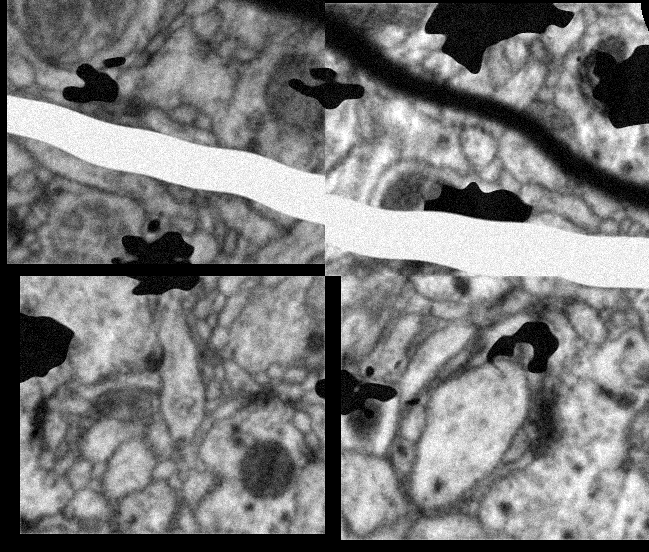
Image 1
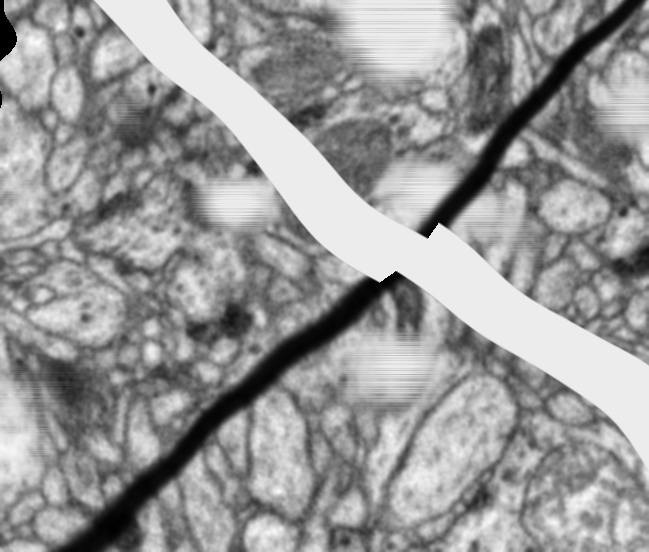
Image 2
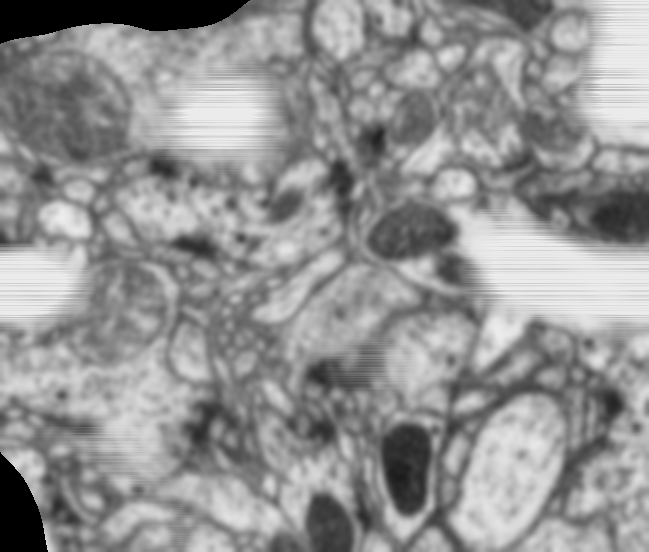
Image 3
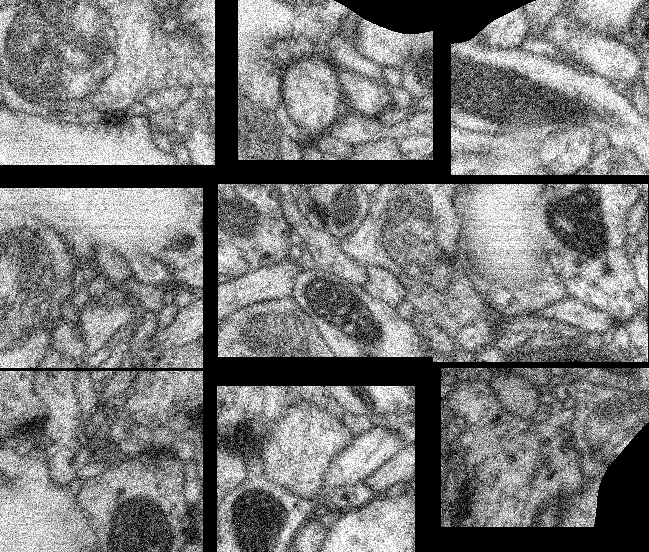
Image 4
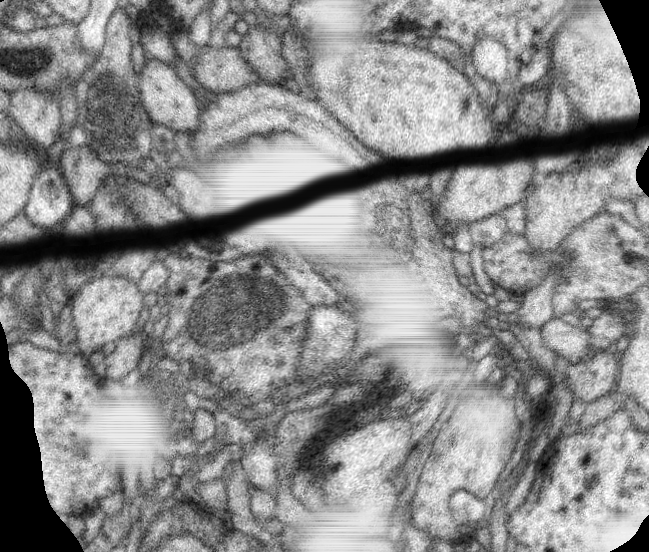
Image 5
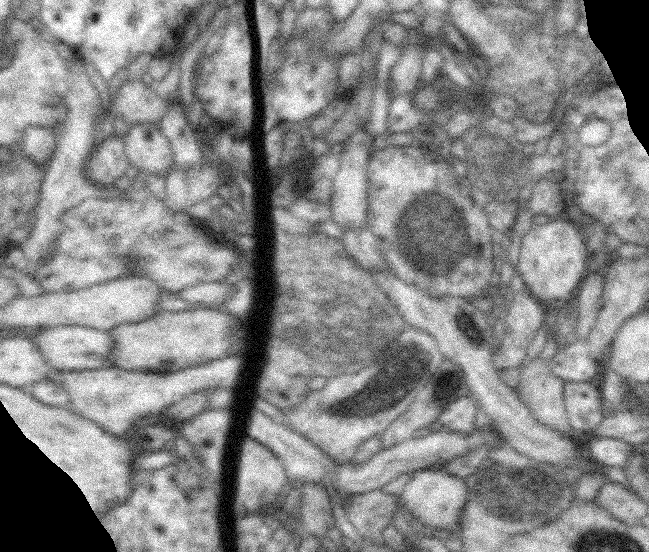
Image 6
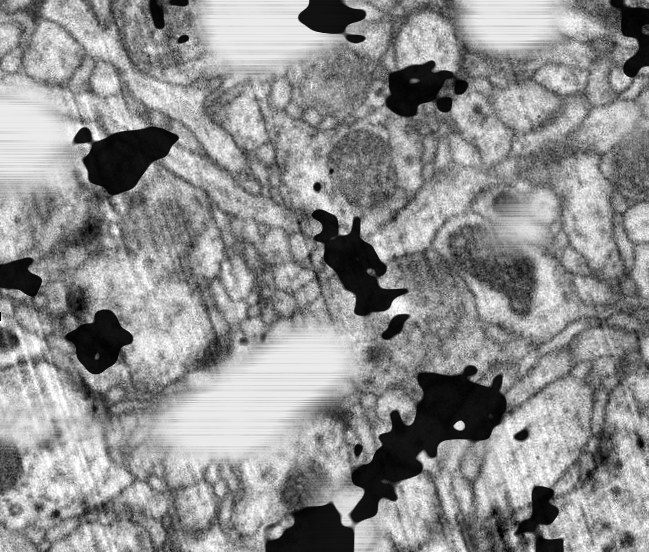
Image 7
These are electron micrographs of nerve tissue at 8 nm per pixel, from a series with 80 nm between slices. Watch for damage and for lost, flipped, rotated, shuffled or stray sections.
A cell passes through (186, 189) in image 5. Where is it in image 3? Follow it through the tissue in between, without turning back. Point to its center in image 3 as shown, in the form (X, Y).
(448, 184)

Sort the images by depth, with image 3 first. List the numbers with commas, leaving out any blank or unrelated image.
3, 4, 1, 7, 6, 5, 2

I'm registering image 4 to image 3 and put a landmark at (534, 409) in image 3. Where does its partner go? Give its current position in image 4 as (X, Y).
(388, 523)

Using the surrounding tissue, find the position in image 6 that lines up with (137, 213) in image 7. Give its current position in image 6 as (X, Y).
(317, 16)

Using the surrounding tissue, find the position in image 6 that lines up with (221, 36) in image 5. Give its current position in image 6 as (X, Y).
(351, 538)

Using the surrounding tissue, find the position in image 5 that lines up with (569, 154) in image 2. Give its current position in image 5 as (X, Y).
(142, 136)

